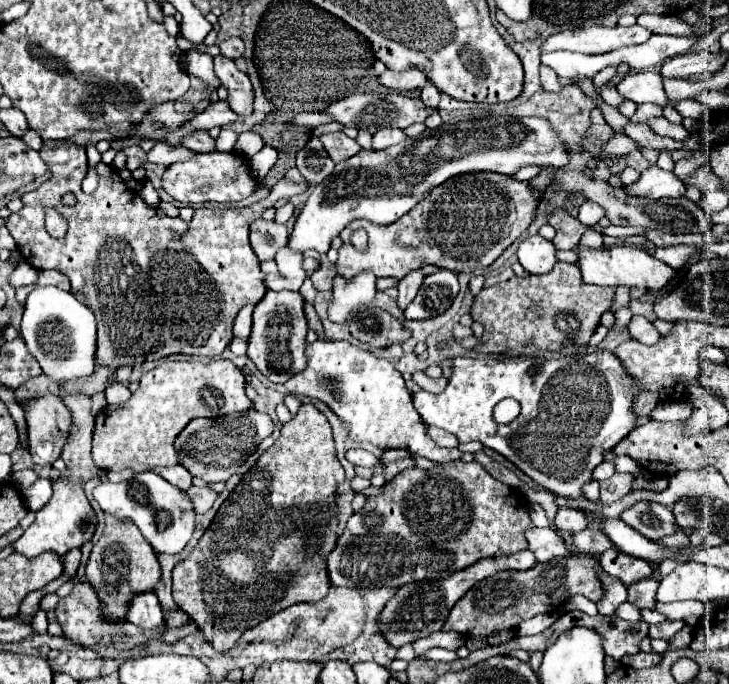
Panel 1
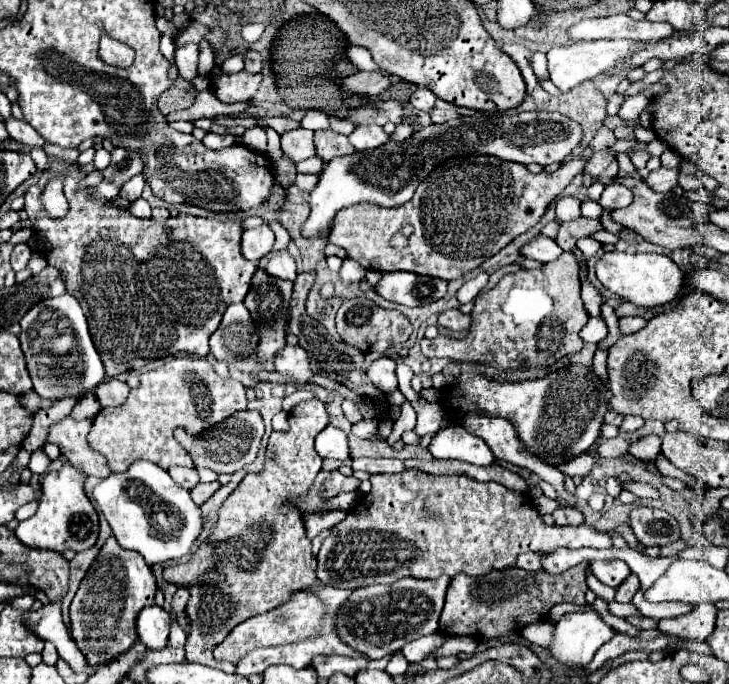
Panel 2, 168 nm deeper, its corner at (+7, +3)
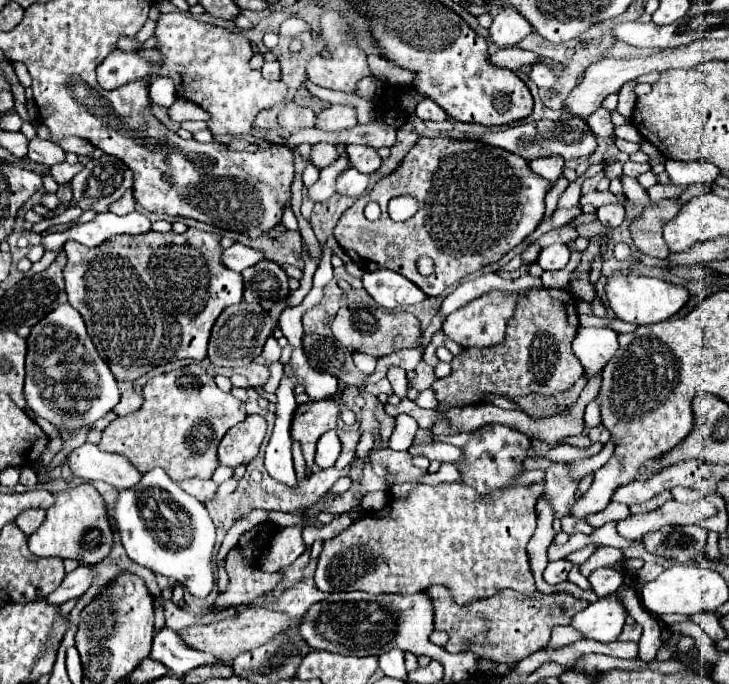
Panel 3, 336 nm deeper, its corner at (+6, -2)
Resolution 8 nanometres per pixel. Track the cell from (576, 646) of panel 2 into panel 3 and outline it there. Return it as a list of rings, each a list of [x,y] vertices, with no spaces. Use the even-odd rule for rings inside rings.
[[[612,594],[606,598],[598,598],[586,610],[578,612],[572,620],[572,626],[590,640],[614,642],[622,632],[626,616],[626,608]]]

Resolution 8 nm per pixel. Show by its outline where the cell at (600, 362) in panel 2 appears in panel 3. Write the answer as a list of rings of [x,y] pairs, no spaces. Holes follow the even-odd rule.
[[[592,400],[588,406],[586,406],[586,414],[584,414],[584,422],[588,428],[596,428],[600,426],[600,408],[598,408],[598,400]]]

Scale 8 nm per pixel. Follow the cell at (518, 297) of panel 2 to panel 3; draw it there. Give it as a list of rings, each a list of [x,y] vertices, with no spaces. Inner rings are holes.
[[[522,290],[518,294],[518,304],[514,310],[514,316],[508,322],[506,338],[502,344],[492,348],[466,348],[460,356],[452,360],[452,374],[436,380],[430,388],[436,394],[438,404],[448,406],[466,406],[466,404],[478,404],[484,398],[482,394],[494,394],[494,396],[508,396],[508,398],[520,398],[520,396],[554,396],[558,392],[566,392],[572,388],[572,384],[584,374],[584,368],[580,360],[572,352],[572,341],[574,340],[578,327],[578,314],[574,306],[572,294],[566,290]]]

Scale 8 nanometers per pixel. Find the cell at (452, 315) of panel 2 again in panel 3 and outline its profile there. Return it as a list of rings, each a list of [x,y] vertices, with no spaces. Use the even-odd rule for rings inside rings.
[[[506,290],[486,292],[478,298],[474,298],[472,302],[468,302],[466,306],[458,308],[456,312],[452,312],[444,320],[442,332],[450,340],[460,344],[462,348],[490,348],[490,346],[496,346],[506,336],[506,324],[514,314],[514,306],[516,306],[516,298],[514,298],[512,292],[506,292]]]

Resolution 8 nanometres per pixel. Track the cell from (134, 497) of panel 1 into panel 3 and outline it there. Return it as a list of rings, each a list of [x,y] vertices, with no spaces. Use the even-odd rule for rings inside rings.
[[[154,468],[132,490],[122,490],[114,504],[114,520],[132,562],[154,574],[174,578],[196,598],[206,598],[212,592],[216,578],[210,558],[216,544],[216,528],[206,506],[166,478],[164,470]]]

